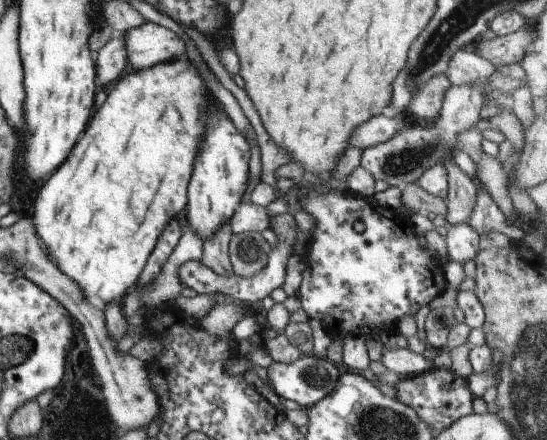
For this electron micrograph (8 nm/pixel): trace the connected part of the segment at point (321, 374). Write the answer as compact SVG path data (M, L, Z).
M310 354L300 355L295 361L286 364L272 361L266 368L266 374L272 390L282 401L291 399L300 408L308 409L334 388L333 384L337 381L341 370L340 366L329 362L325 357Z

